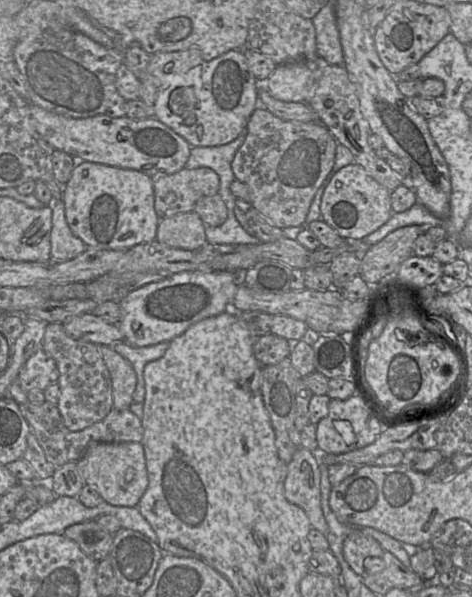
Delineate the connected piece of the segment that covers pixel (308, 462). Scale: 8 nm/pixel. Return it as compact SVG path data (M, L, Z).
M300 447L287 464L284 482L285 498L301 507L309 518L311 528L327 538L328 525L321 507L321 472L318 465L319 453Z

